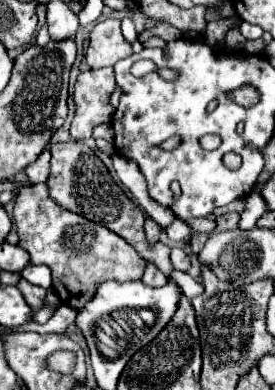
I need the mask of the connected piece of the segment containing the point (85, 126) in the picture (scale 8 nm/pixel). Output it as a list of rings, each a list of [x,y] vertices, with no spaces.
[[[112,67],[86,69],[78,75],[74,85],[74,121],[70,133],[74,139],[92,137],[92,129],[100,123],[112,119],[114,107],[110,105],[110,95],[114,93],[114,71]]]

